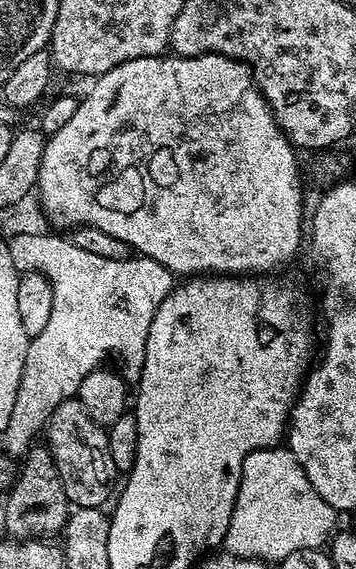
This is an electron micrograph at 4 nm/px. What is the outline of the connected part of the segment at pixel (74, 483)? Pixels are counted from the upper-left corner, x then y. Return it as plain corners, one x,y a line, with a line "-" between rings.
78,399
63,401
54,407
46,426
46,448
51,451
62,487
76,509
99,509
107,506
112,493
114,470
108,454
108,434
82,407

